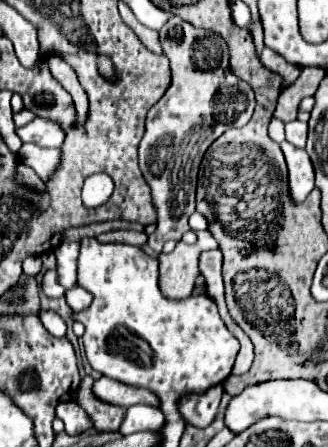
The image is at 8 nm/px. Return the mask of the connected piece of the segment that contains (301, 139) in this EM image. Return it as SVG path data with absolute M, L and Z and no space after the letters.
M290 121L286 125L286 141L290 141L296 147L304 147L306 145L308 135L308 124L302 121Z

